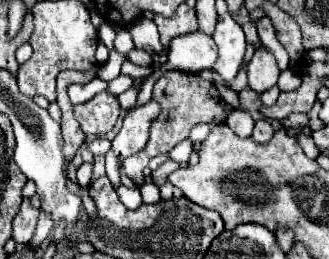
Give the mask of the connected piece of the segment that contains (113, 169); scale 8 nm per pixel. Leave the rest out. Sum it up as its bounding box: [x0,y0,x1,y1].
[105,149,121,189]

